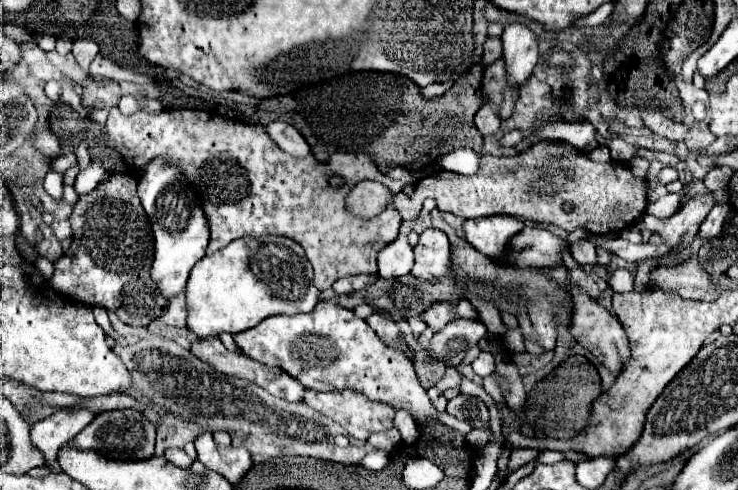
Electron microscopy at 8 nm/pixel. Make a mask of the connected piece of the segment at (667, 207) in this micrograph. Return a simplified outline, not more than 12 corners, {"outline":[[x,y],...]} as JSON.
{"outline":[[687,187],[679,195],[665,195],[647,203],[645,213],[667,219],[681,209]]}

